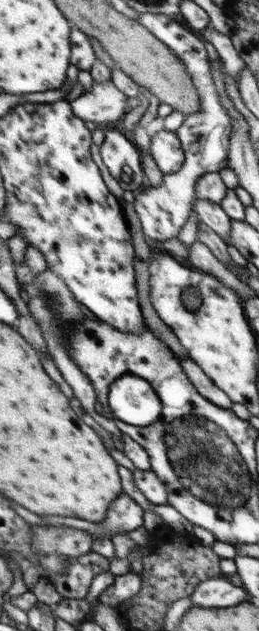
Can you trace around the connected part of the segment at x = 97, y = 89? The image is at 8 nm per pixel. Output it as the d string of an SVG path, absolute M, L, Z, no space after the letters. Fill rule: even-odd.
M112 80L106 83L94 82L89 93L83 93L71 105L82 121L114 123L128 113L128 96Z

